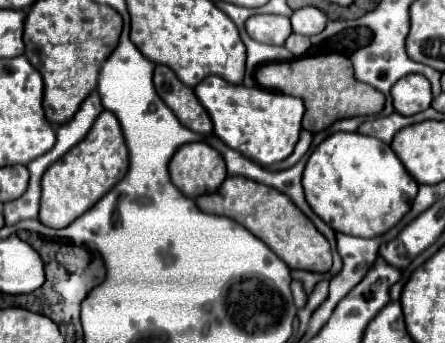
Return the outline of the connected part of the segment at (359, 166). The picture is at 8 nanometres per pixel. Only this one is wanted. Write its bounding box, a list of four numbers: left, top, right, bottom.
[303,133,417,237]

